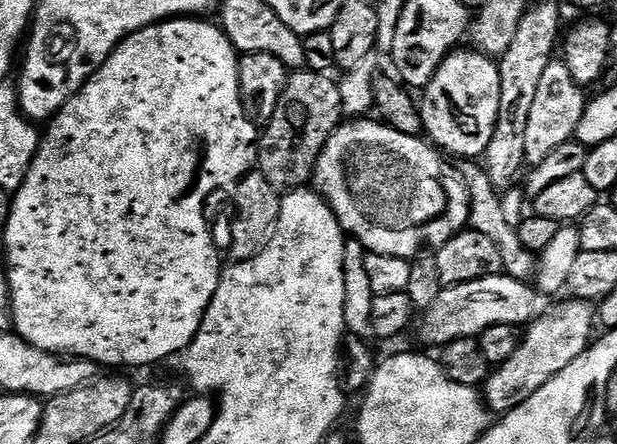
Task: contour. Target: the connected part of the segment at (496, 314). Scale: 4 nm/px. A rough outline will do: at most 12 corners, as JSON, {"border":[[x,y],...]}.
{"border":[[505,273],[443,287],[426,339],[529,325],[551,296]]}

